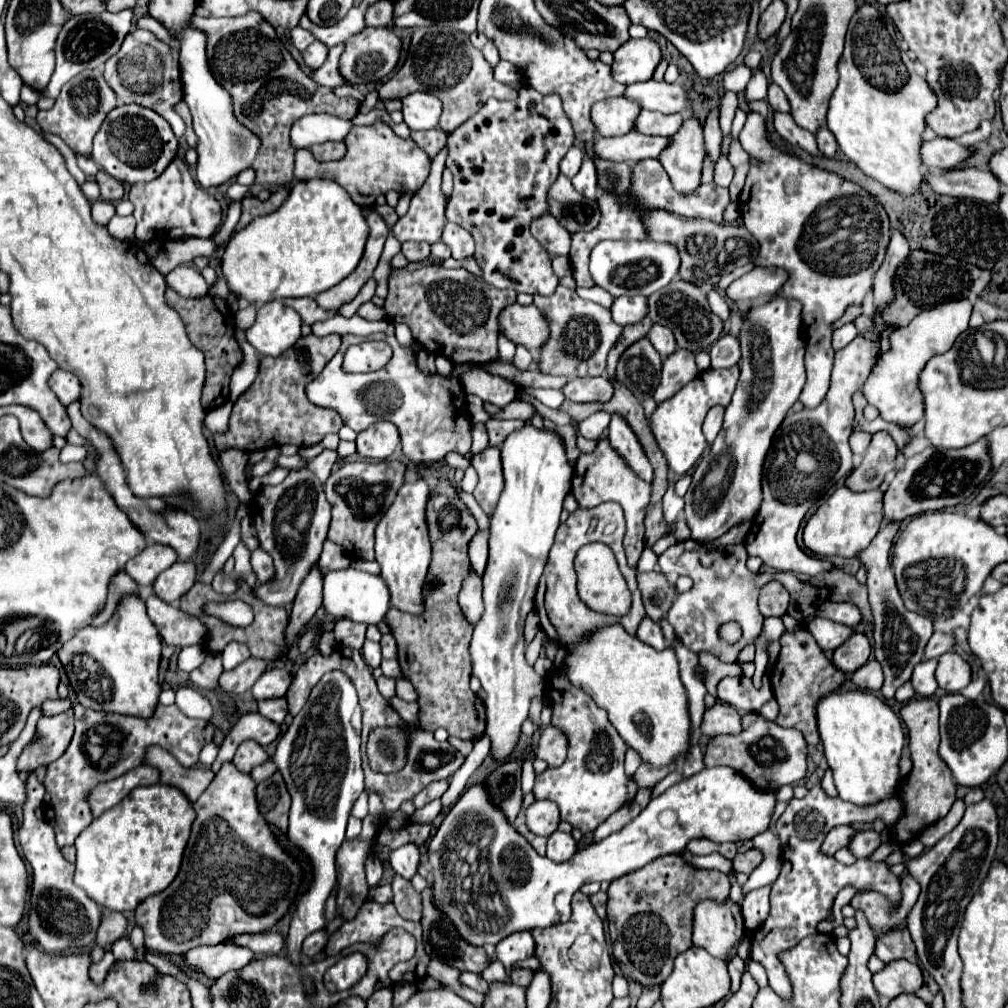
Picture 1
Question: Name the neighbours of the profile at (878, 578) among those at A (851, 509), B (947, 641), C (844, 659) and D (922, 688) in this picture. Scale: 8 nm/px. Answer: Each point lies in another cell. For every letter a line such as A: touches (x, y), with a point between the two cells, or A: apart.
A: touches (871, 540)
B: touches (925, 645)
C: touches (872, 648)
D: touches (913, 669)

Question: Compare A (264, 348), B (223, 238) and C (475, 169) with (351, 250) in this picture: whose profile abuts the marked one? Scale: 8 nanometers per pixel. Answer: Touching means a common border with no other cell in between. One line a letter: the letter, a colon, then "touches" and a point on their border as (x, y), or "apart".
A: touches (269, 300)
B: touches (228, 241)
C: apart

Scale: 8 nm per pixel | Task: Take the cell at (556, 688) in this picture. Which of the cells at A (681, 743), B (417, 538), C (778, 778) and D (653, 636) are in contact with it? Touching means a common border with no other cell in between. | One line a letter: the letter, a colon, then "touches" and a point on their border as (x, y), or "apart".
A: touches (596, 704)
B: apart
C: apart
D: apart

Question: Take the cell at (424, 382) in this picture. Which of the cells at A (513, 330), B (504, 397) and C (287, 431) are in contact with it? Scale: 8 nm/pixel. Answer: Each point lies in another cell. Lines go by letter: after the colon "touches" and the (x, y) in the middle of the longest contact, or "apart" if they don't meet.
A: apart
B: touches (462, 388)
C: touches (315, 378)

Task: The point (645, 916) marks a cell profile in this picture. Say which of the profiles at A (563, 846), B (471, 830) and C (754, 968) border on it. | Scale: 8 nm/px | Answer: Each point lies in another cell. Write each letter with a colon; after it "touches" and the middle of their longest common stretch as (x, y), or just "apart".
A: apart
B: touches (646, 864)
C: apart

